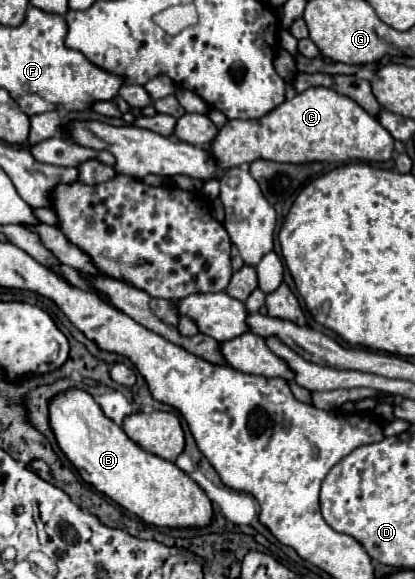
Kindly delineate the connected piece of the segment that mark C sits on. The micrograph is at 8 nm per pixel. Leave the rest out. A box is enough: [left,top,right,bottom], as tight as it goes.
[211,88,393,168]

